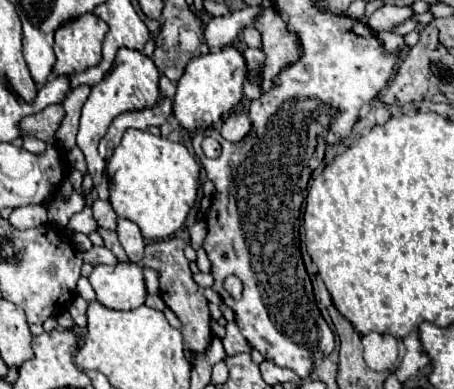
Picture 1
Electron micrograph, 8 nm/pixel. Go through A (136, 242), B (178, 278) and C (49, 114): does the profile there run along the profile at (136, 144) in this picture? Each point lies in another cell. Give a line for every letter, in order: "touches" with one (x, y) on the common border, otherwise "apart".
A: touches (137, 226)
B: touches (160, 239)
C: apart

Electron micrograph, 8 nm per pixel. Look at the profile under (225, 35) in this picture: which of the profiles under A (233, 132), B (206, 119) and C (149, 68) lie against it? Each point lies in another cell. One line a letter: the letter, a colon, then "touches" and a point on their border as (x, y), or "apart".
A: apart
B: touches (222, 48)
C: apart

